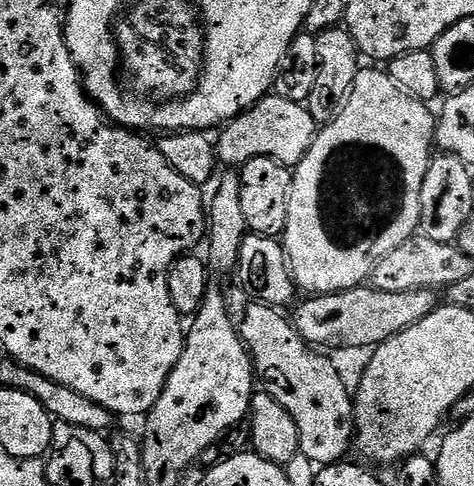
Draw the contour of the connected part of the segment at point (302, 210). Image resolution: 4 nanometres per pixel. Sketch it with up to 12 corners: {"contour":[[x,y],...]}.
{"contour":[[383,68],[294,167],[305,294],[354,289],[420,227],[437,118]]}

